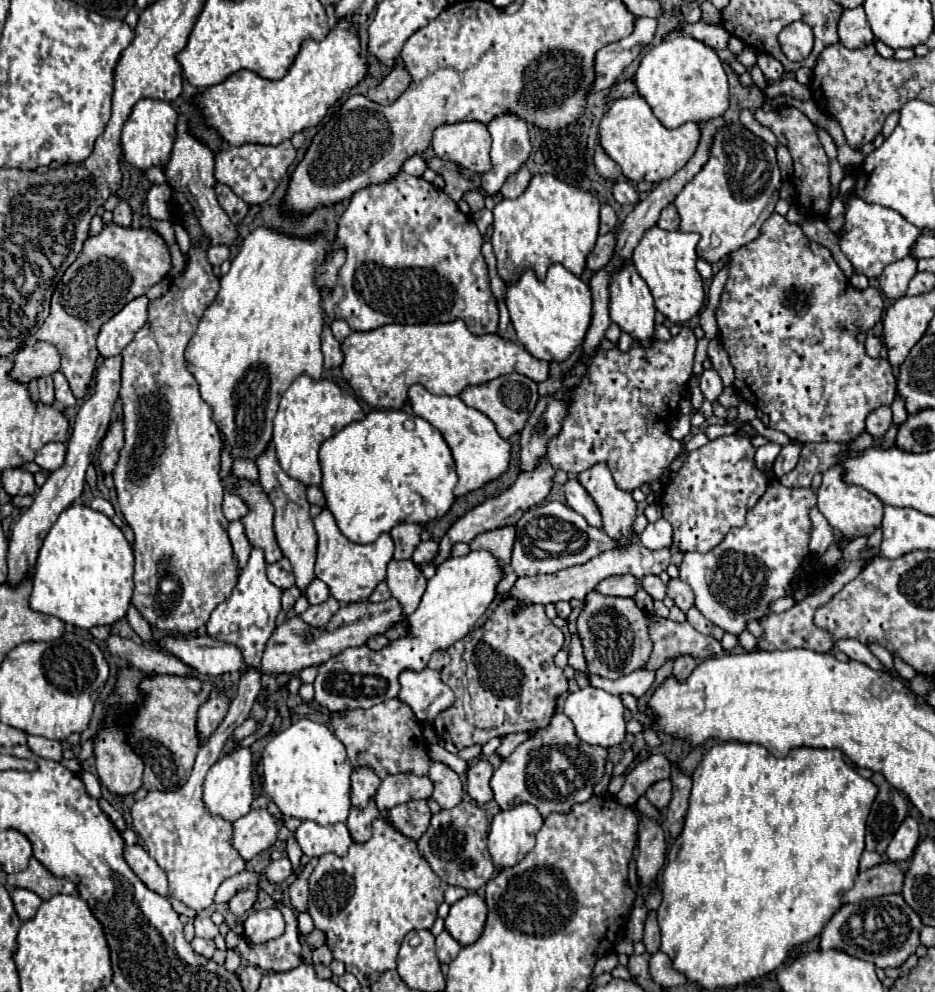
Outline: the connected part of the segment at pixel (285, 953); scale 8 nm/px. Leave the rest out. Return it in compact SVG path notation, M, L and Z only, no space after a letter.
M289 908L285 912L287 918L287 930L281 938L269 940L263 944L255 944L247 940L245 936L239 936L237 950L241 952L241 958L245 958L249 964L259 966L261 970L291 970L301 962L301 944L297 938L297 918L295 912Z

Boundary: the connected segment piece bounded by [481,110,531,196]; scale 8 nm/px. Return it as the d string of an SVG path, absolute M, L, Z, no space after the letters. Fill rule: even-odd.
M503 112L489 122L489 132L493 136L491 148L491 170L481 174L481 190L495 196L505 178L519 170L519 166L531 154L529 124L515 112Z

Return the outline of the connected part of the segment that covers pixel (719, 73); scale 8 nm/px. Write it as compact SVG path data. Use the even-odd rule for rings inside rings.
M669 36L651 48L643 56L635 78L639 94L667 128L679 128L685 122L707 122L723 116L729 106L729 84L721 58L711 46L691 36Z

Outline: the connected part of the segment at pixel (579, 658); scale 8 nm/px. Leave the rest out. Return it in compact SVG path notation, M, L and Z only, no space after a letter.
M575 632L571 636L571 644L569 644L569 666L573 666L579 672L585 672L585 658L583 658L583 646L581 646L581 638L579 632Z

